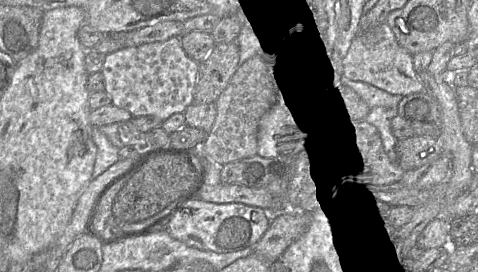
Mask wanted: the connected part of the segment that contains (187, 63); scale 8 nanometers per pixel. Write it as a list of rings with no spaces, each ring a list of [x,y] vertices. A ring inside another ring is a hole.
[[[171,37],[107,54],[101,73],[113,105],[129,111],[133,117],[155,115],[164,121],[175,113],[184,113],[194,103],[198,71],[199,63],[187,55],[180,37]]]

